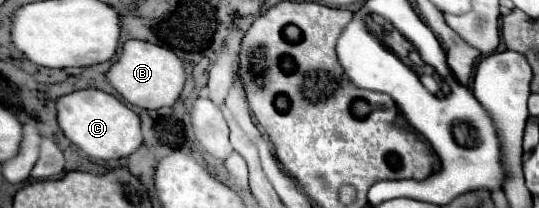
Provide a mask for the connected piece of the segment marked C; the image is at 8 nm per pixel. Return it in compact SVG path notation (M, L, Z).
M82 89L70 95L64 95L56 101L58 109L58 125L64 137L80 147L92 159L120 159L128 157L142 145L140 119L116 97L98 91L98 89Z

